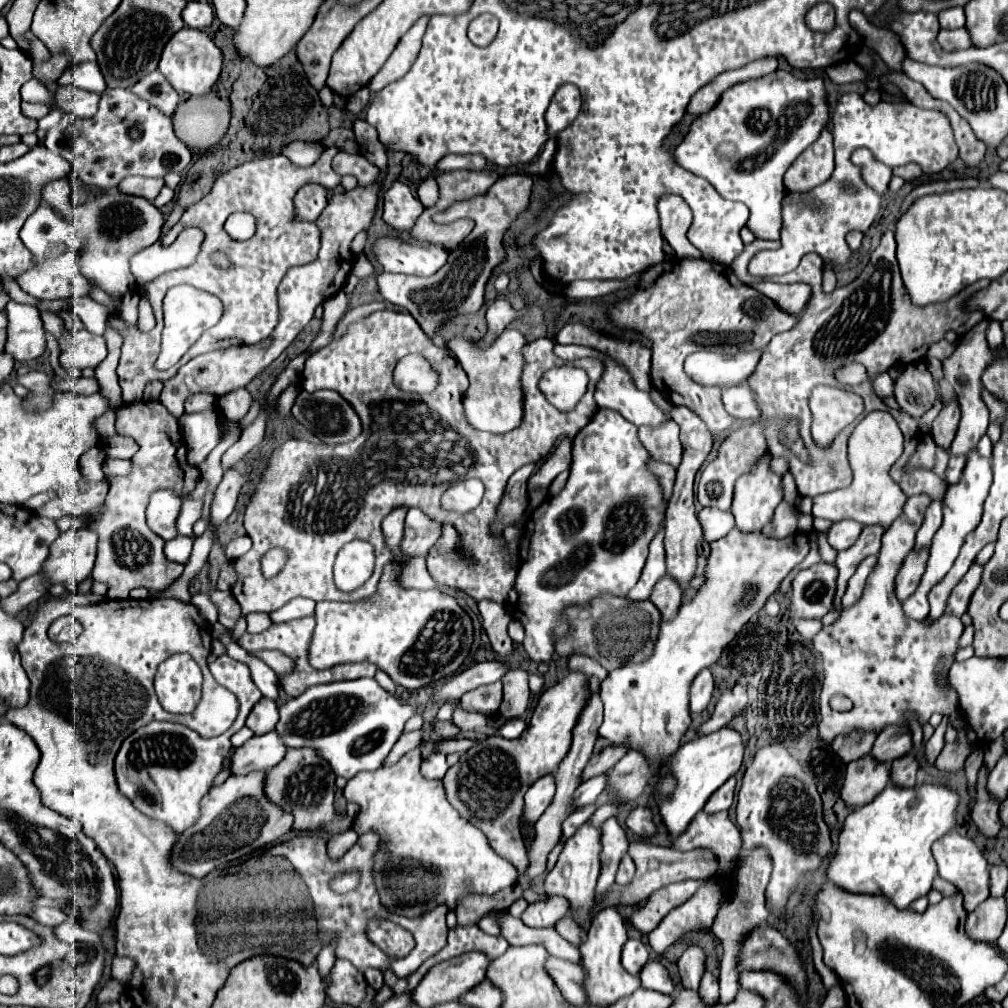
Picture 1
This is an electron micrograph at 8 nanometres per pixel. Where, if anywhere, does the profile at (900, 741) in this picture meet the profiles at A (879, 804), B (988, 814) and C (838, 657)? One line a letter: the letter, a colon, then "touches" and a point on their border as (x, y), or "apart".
A: apart
B: apart
C: touches (892, 725)

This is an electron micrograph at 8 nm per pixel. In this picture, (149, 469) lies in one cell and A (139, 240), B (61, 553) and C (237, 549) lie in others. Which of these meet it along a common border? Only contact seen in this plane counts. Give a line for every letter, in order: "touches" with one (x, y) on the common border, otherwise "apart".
A: apart
B: touches (96, 546)
C: apart

